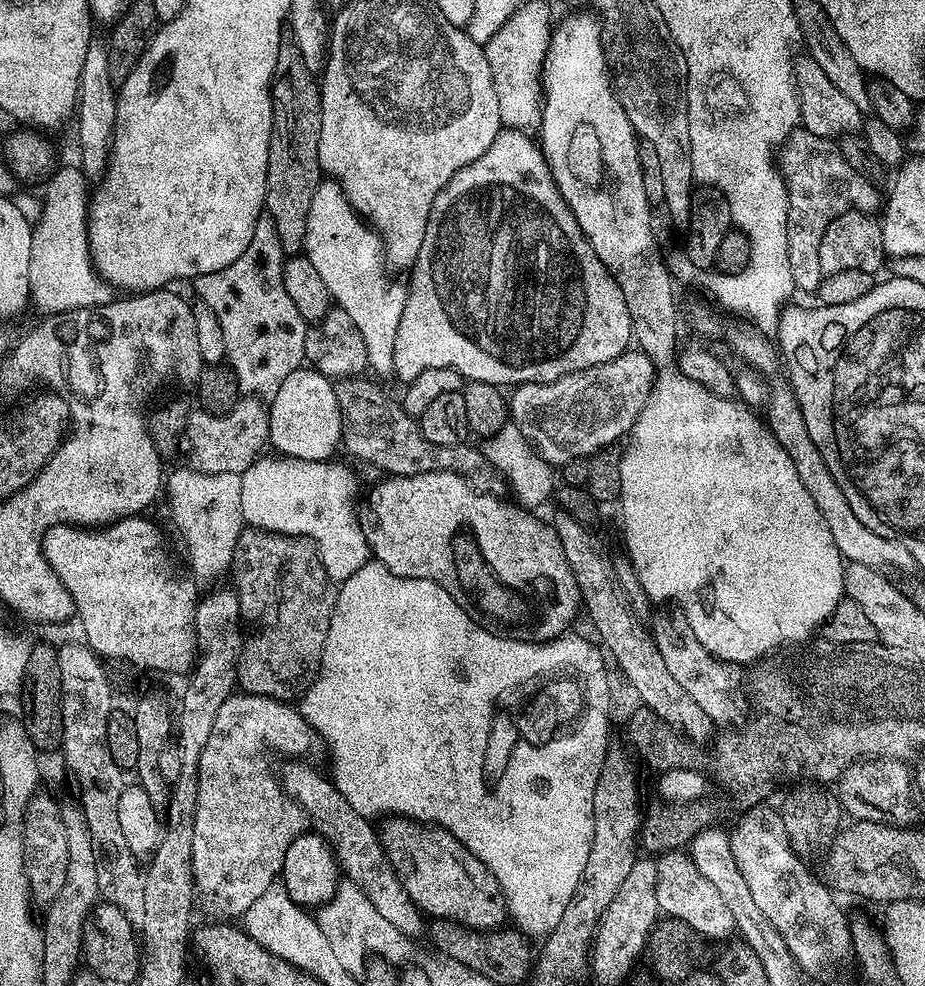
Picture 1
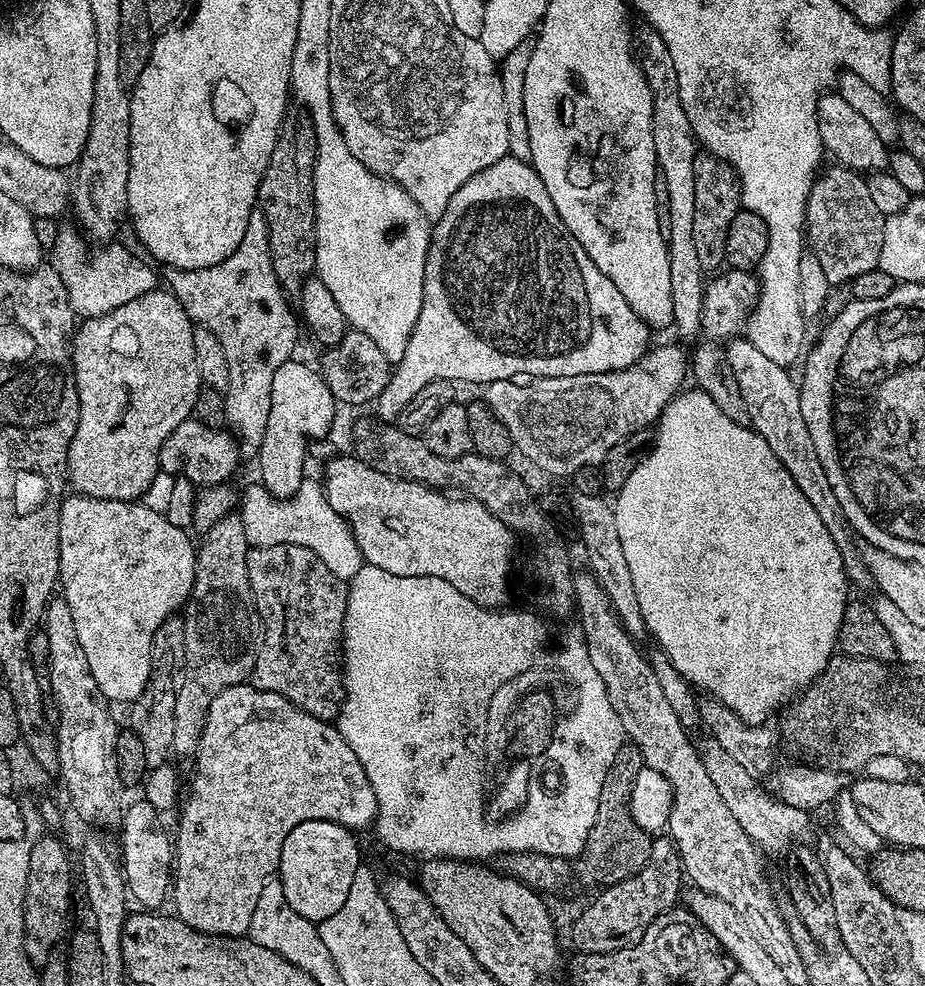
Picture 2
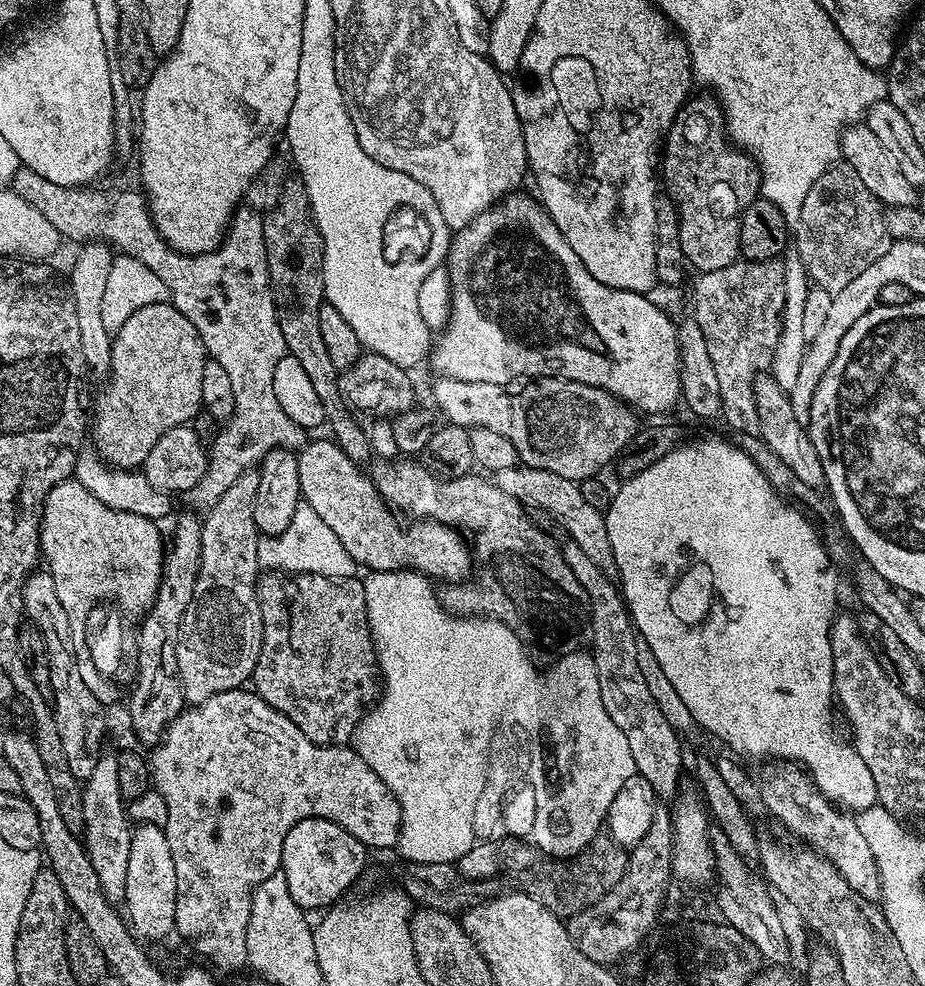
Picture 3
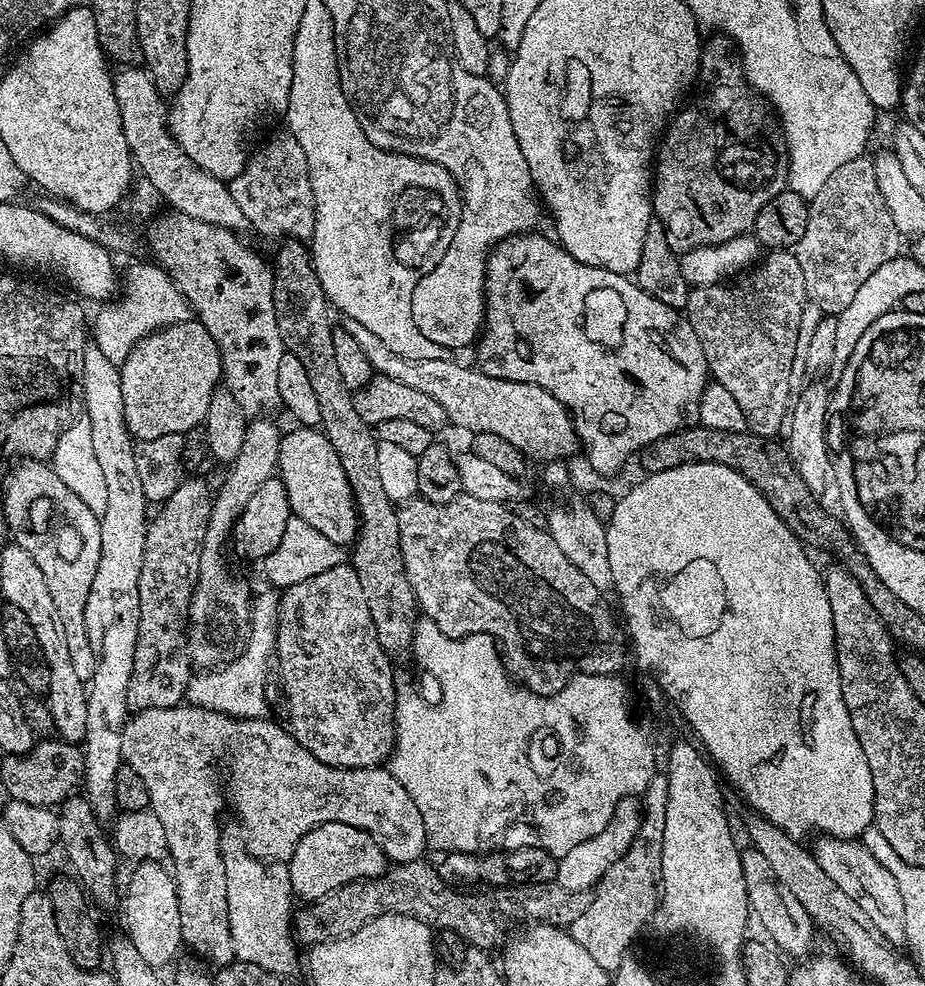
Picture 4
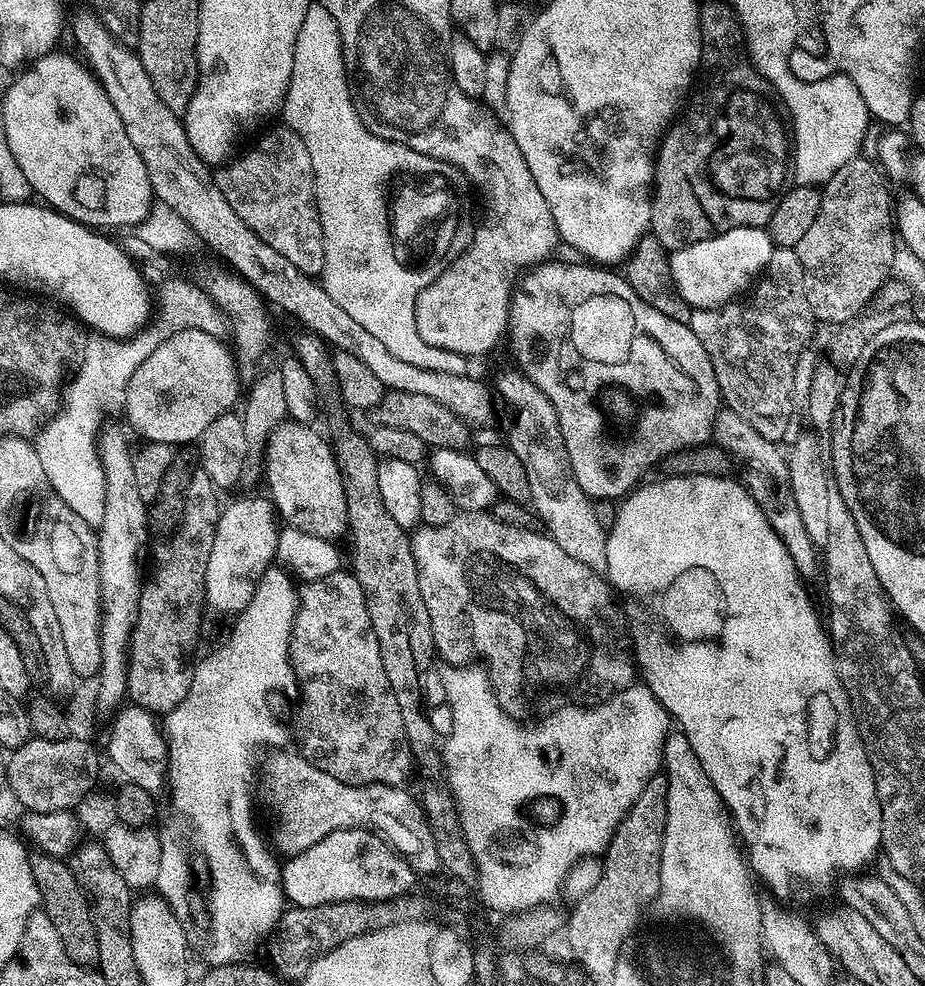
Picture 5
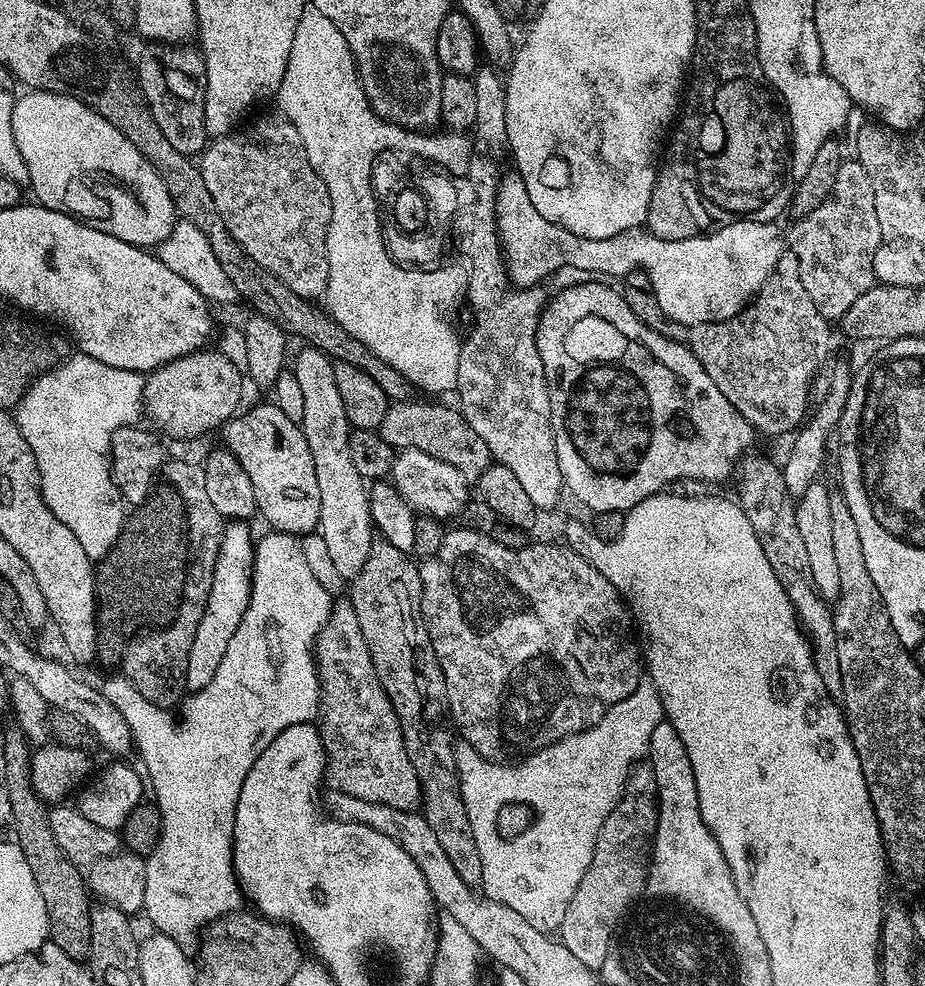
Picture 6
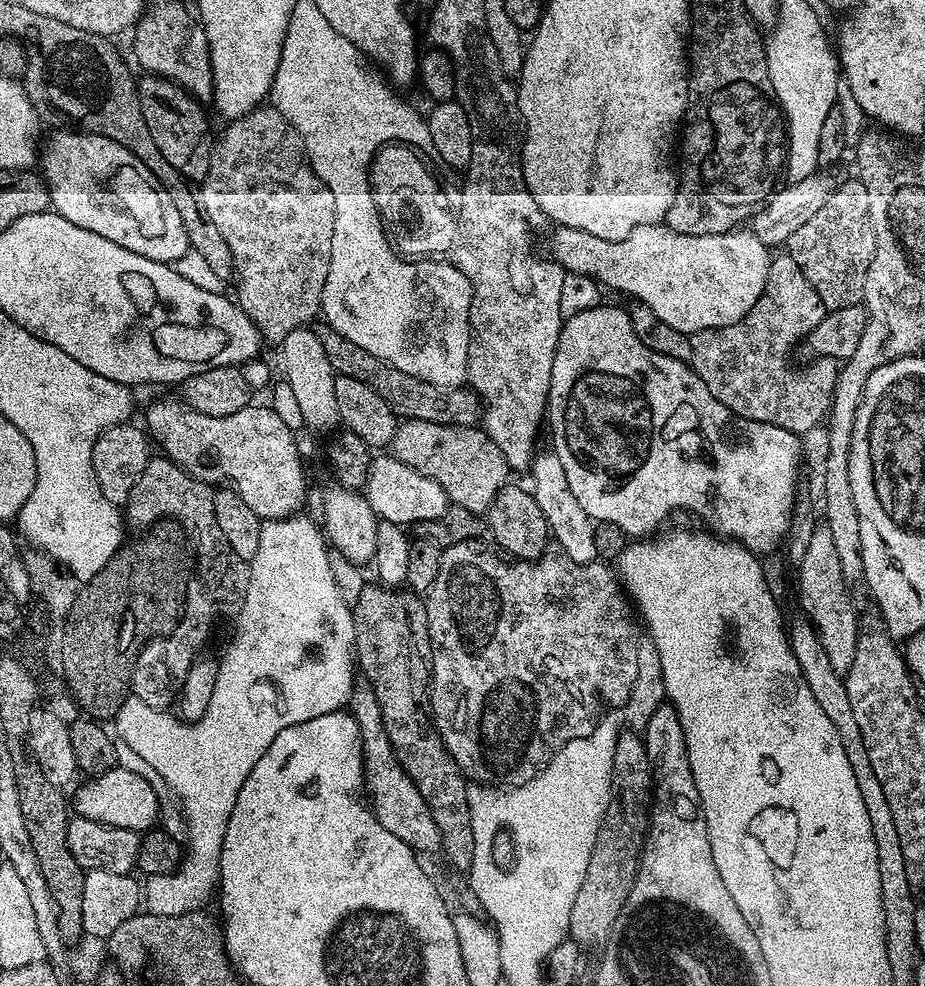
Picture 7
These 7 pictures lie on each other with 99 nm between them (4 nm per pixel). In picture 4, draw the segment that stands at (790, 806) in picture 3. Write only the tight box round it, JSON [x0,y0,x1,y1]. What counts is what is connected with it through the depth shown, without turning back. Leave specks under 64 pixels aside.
[814,834,906,946]

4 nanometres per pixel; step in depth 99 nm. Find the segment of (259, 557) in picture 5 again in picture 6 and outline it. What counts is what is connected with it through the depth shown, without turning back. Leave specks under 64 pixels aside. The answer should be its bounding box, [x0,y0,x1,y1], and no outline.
[185,522,256,692]

